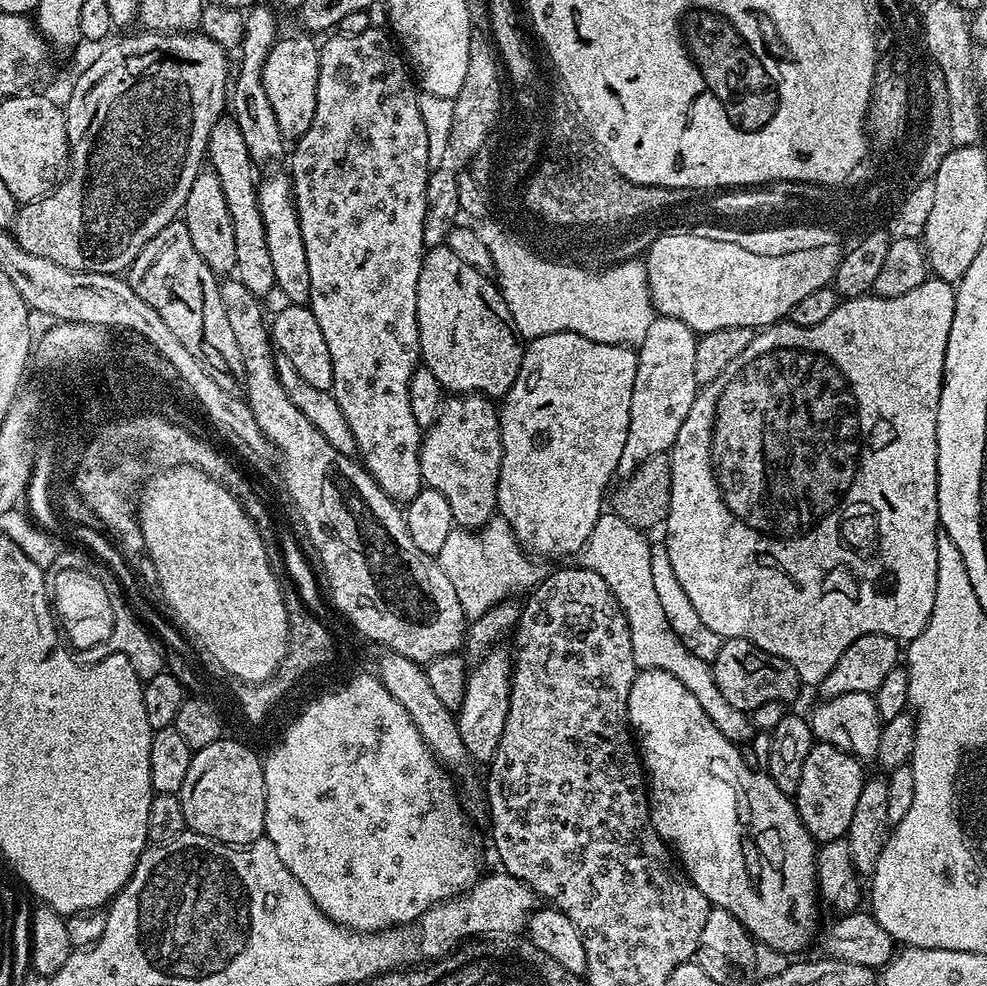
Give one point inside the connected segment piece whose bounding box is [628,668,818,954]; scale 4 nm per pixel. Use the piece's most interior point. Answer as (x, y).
(740, 839)

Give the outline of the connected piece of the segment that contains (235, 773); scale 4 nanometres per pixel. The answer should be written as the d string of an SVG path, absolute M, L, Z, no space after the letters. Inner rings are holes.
M221 738L205 748L193 751L190 771L179 792L180 805L187 831L196 832L220 844L247 846L264 836L266 818L266 790L264 789L264 765L261 757L255 756L244 744Z

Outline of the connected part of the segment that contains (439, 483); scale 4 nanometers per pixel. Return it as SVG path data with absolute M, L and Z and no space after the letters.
M452 394L443 401L438 418L420 441L420 479L438 490L454 514L458 528L479 530L497 515L498 474L502 466L500 413L489 397Z

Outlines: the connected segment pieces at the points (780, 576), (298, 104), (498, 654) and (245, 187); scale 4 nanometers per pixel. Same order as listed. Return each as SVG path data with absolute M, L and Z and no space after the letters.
M929 278L922 286L914 286L914 290L907 294L898 294L898 298L882 298L875 294L867 294L852 299L841 299L840 305L830 314L830 318L818 322L818 326L798 326L791 322L773 324L763 330L757 331L756 337L714 378L714 382L703 385L694 398L694 406L690 406L690 414L686 414L686 422L682 422L682 430L678 430L678 438L674 438L670 455L672 458L672 481L670 482L670 510L666 521L668 528L668 547L670 563L674 568L674 575L685 591L686 598L694 606L706 626L721 638L746 638L754 642L762 650L770 654L778 654L778 658L786 658L790 666L800 675L801 685L818 686L830 670L834 670L834 662L842 658L846 646L850 646L866 634L882 634L891 636L897 642L909 642L922 634L928 625L931 611L934 610L935 587L938 586L938 542L936 534L941 530L940 515L938 514L938 406L944 385L944 363L946 362L946 342L950 338L950 326L954 322L956 309L956 289L949 281L939 278Z
M288 36L277 39L270 50L262 70L262 82L266 86L266 95L270 97L270 106L274 106L274 118L278 118L278 126L289 141L300 139L306 130L310 130L310 122L314 122L314 106L318 98L318 70L320 69L321 45L315 44L313 37Z
M497 646L475 661L468 673L464 704L456 716L456 725L458 734L462 734L462 746L466 746L469 757L477 765L484 766L492 761L498 750L498 742L502 742L502 730L506 730L506 718L510 710L512 661L509 649L507 652L503 646Z
M225 114L218 122L214 122L208 139L206 160L211 171L218 174L218 182L222 182L222 194L226 194L230 222L234 226L235 279L240 280L242 286L250 290L250 294L267 298L274 292L276 283L274 265L270 262L270 250L266 250L266 226L262 222L262 214L256 201L258 176L257 173L252 173L254 161L246 150L246 142L242 142L242 130L231 115Z

